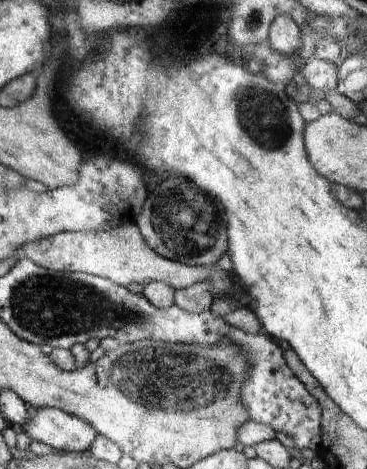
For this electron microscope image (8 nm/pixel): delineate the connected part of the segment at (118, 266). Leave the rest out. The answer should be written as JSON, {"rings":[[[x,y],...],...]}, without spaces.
{"rings":[[[127,223],[127,225],[119,225],[119,227],[111,227],[111,229],[105,229],[105,231],[57,233],[57,235],[54,235],[53,237],[49,237],[49,239],[41,239],[41,241],[23,245],[21,255],[34,261],[35,265],[43,266],[48,270],[73,273],[85,272],[102,278],[107,278],[109,281],[123,287],[127,287],[129,283],[139,283],[139,285],[146,286],[151,282],[157,281],[177,290],[191,287],[191,285],[199,283],[199,281],[207,281],[207,283],[211,283],[211,293],[213,293],[213,296],[217,295],[217,297],[227,295],[227,293],[230,293],[230,288],[232,287],[229,271],[224,271],[218,264],[212,264],[211,266],[190,266],[157,255],[155,250],[147,245],[147,242],[143,235],[141,235],[138,226],[131,223]]]}

